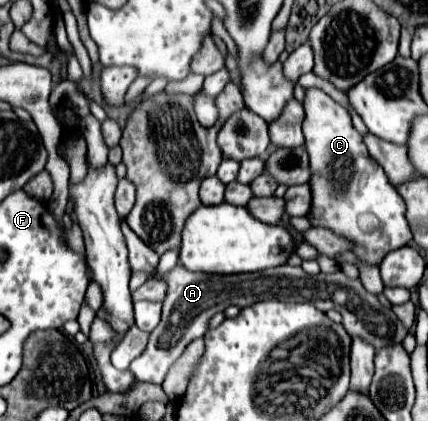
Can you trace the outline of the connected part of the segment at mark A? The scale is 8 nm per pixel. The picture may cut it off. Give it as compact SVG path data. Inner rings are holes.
M123 222L123 236L129 248L129 264L133 270L145 270L153 274L155 280L163 280L167 284L167 296L163 300L163 316L159 326L149 334L149 344L131 362L131 372L139 382L151 382L161 386L169 368L179 360L179 356L185 352L187 344L191 344L195 338L203 338L205 332L209 330L209 320L213 314L223 312L227 306L249 306L259 300L281 300L281 302L311 302L315 308L321 312L327 310L337 310L343 316L343 326L351 336L361 336L367 342L375 346L375 350L391 346L391 344L401 344L407 336L407 328L403 322L393 314L391 308L385 308L375 294L367 292L361 284L359 278L351 280L347 278L341 270L333 274L317 274L309 276L303 272L301 266L291 266L283 264L279 268L267 268L263 272L247 274L247 276L211 276L207 272L187 272L183 264L177 264L165 274L157 274L157 264L159 264L159 254L151 252L147 244L131 232L131 228Z

